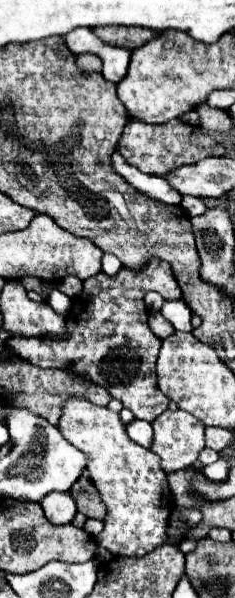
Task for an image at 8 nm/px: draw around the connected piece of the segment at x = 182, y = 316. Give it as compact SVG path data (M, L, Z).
M167 301L161 307L161 315L171 321L171 325L175 327L175 331L191 331L191 311L185 303L181 301Z

